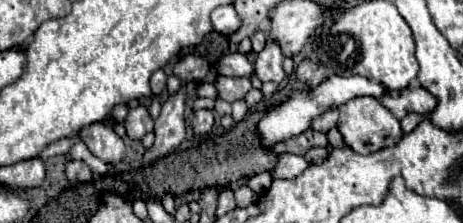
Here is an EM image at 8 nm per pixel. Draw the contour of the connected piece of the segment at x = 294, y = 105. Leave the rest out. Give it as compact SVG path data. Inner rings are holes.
M330 76L326 82L322 82L320 86L312 88L312 90L296 90L292 92L292 96L288 100L284 100L278 108L274 108L272 112L268 112L260 122L258 122L258 132L262 136L262 142L266 146L274 146L276 142L294 138L298 134L302 134L304 130L308 130L312 126L312 120L318 118L322 112L334 108L334 106L342 106L348 100L356 98L356 96L374 96L380 98L386 92L384 86L370 82L364 76L350 76L350 78L342 78L342 76Z

